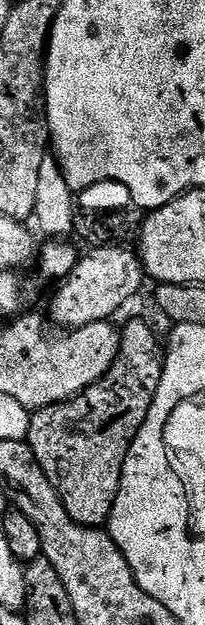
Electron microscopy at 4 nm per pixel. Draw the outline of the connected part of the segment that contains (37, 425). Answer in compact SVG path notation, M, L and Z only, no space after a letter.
M129 322L121 330L121 347L115 364L111 364L111 368L98 382L91 384L91 388L69 402L32 411L27 439L31 452L35 452L35 460L39 468L43 468L47 480L51 480L51 488L55 488L59 500L63 500L63 508L67 508L71 520L75 520L80 526L101 528L108 523L119 492L127 452L139 428L143 428L147 412L151 412L151 404L155 400L164 367L165 350L162 339L161 342L157 339L156 332L147 323Z

